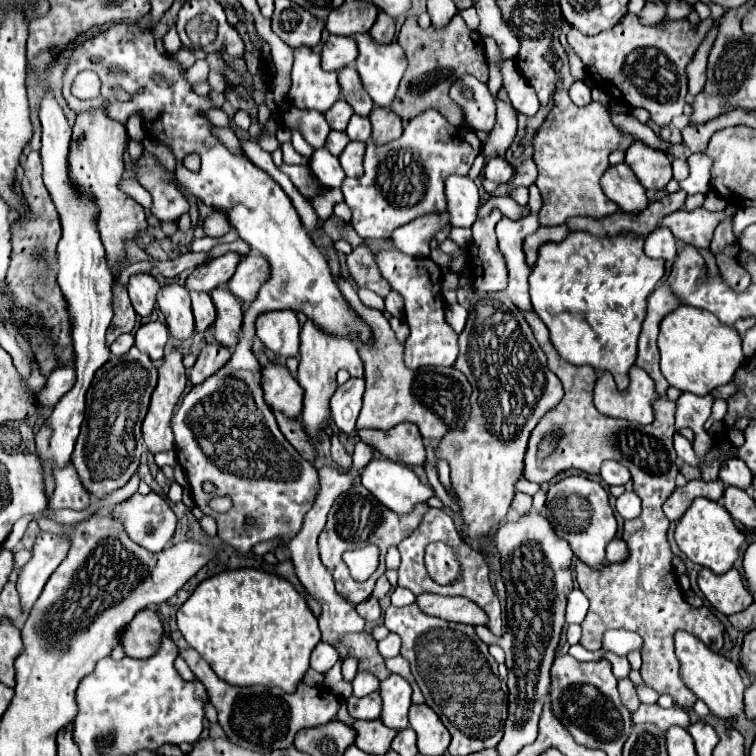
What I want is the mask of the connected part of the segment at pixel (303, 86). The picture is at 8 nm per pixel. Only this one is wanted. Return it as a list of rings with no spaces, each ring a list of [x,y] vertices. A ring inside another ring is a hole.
[[[308,46],[292,50],[292,88],[288,100],[300,110],[326,112],[340,98],[340,86],[336,72],[326,72],[320,66],[320,54]]]

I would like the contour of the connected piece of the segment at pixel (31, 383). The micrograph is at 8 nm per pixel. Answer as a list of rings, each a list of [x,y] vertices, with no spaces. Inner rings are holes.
[[[34,360],[34,368],[32,368],[32,374],[30,374],[30,378],[26,378],[24,382],[28,384],[28,390],[32,390],[32,394],[38,394],[38,392],[40,392],[40,388],[44,388],[46,376],[42,376],[42,374],[40,374],[36,360]]]

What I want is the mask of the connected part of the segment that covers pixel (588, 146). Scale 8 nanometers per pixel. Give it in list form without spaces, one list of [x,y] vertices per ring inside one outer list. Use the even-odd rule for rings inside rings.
[[[556,90],[554,94],[554,104],[548,114],[550,118],[544,120],[544,124],[538,128],[534,136],[534,160],[538,164],[538,180],[536,186],[542,196],[542,208],[538,212],[538,222],[540,226],[558,226],[564,224],[572,216],[592,216],[592,218],[604,218],[616,212],[616,204],[602,192],[600,188],[600,178],[608,170],[608,156],[614,150],[626,150],[636,138],[630,134],[620,132],[612,120],[610,112],[604,104],[600,102],[590,102],[584,108],[578,108],[572,104],[570,96],[566,90]]]

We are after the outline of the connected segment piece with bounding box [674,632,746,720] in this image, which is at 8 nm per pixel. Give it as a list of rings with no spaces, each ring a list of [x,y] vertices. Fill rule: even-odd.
[[[676,632],[674,640],[676,640],[676,656],[680,662],[680,678],[694,692],[694,696],[702,700],[716,718],[730,720],[730,718],[740,716],[744,712],[742,694],[746,686],[740,678],[738,666],[732,660],[724,658],[722,654],[712,652],[704,642],[696,640],[696,636],[688,632]]]

